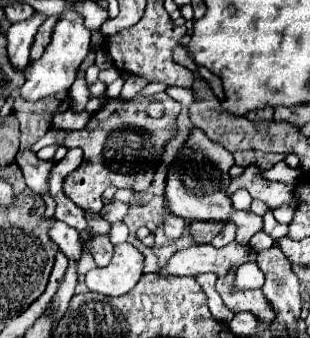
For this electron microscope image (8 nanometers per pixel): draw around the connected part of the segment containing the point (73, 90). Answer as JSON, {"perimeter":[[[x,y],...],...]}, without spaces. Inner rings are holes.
{"perimeter":[[[79,70],[77,72],[77,78],[73,82],[73,86],[69,88],[69,94],[73,98],[73,110],[83,110],[85,104],[89,102],[89,88],[87,88],[87,80],[85,80],[85,74]]]}

